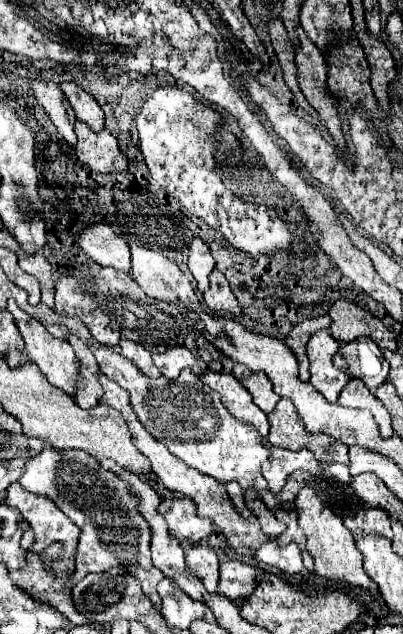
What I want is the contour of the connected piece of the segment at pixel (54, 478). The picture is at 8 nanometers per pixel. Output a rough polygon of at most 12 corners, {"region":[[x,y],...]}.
{"region":[[45,446],[19,482],[81,530],[77,568],[119,566],[161,608],[151,532],[121,480]]}

